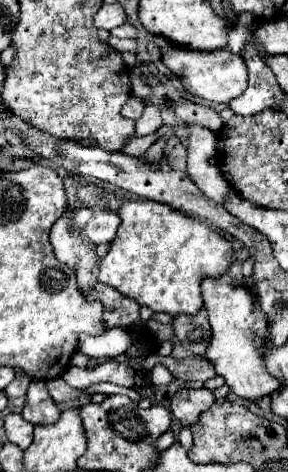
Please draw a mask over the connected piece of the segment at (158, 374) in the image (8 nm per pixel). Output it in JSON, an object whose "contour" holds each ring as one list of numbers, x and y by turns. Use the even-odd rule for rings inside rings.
{"contour":[[155,364,155,368,151,370,151,382,155,386,165,386,165,384,171,382,171,378,173,378,171,372,163,364]]}

